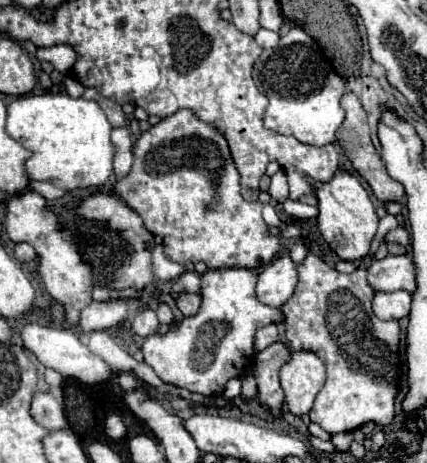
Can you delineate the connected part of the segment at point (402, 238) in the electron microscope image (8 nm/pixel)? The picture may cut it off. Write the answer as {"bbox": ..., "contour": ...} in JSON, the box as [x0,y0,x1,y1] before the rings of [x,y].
{"bbox":[385,227,409,245],"contour":[[[397,227],[393,231],[389,231],[385,235],[385,243],[399,243],[399,245],[407,245],[409,243],[409,233],[403,227]]]}

